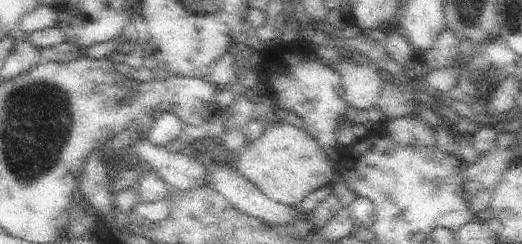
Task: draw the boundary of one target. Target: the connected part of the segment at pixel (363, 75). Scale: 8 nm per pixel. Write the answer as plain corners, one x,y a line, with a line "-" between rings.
349,58
334,67
340,73
345,88
345,101
351,109
372,110
378,106
385,81
370,64
359,64

